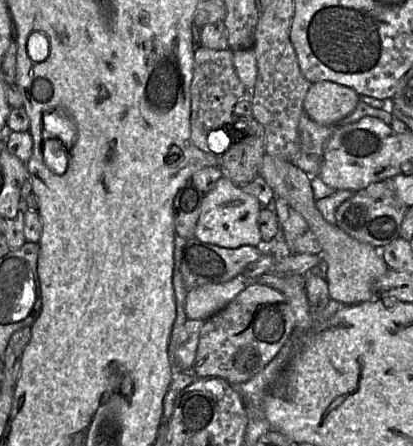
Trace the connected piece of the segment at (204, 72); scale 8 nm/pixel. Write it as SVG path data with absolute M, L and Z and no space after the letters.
M202 46L195 49L190 94L191 139L197 148L216 156L207 141L210 132L221 128L227 130L235 104L247 96L247 90L236 73L230 49L214 50Z

